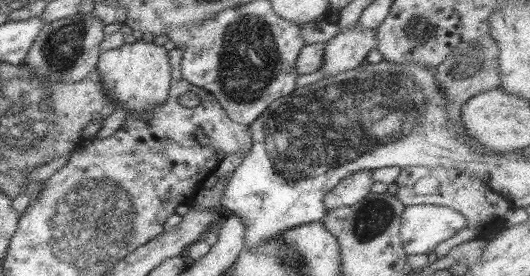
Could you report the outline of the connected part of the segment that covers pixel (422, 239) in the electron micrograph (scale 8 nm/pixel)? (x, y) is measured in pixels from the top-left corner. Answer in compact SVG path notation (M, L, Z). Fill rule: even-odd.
M419 205L404 208L400 239L408 255L429 254L445 240L466 229L465 218L451 207Z

